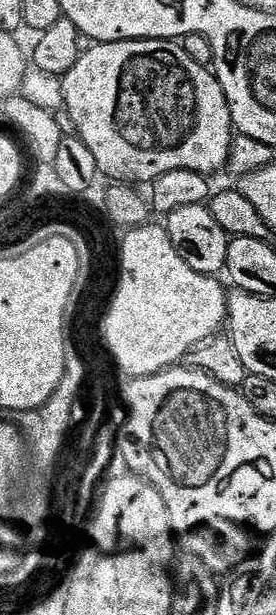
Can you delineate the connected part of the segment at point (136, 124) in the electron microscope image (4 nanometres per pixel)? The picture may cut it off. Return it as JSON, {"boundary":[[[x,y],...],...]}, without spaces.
{"boundary":[[[133,38],[126,42],[101,42],[89,51],[81,53],[80,59],[70,68],[68,74],[62,78],[64,86],[64,108],[68,110],[68,116],[75,133],[90,148],[94,156],[94,164],[101,175],[104,174],[116,184],[151,184],[158,176],[166,172],[178,172],[189,170],[205,176],[212,176],[215,170],[223,171],[228,165],[228,157],[231,152],[231,144],[234,137],[232,113],[228,107],[228,97],[222,92],[222,84],[217,80],[215,73],[209,67],[202,64],[194,64],[190,56],[186,56],[183,45],[176,40],[163,38]]]}

